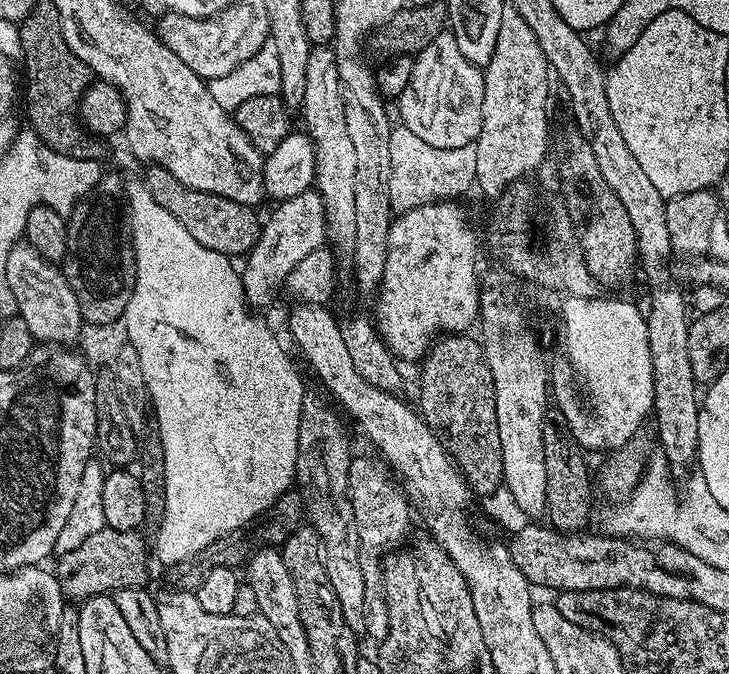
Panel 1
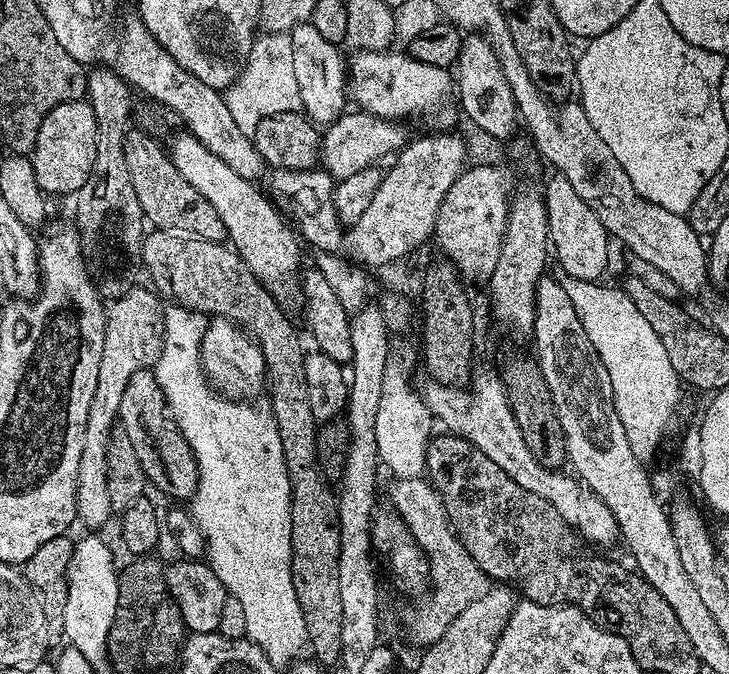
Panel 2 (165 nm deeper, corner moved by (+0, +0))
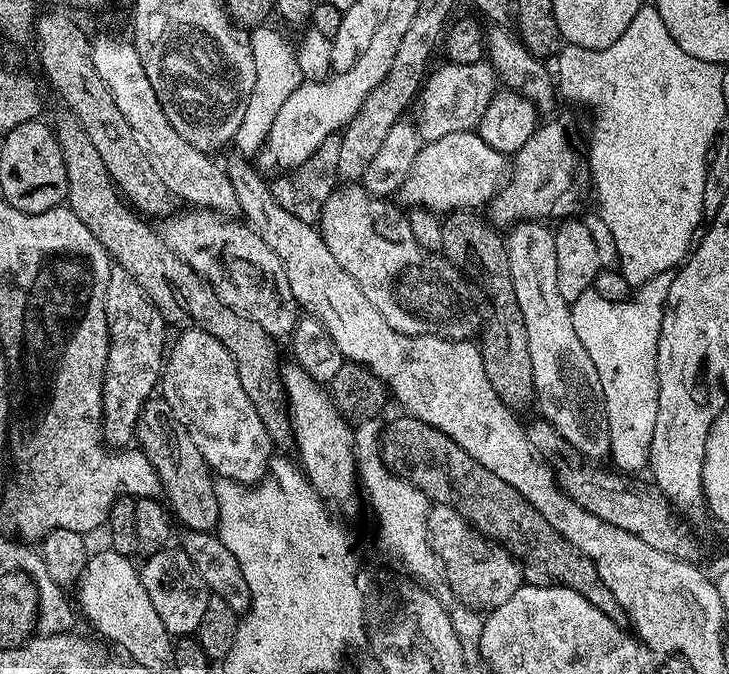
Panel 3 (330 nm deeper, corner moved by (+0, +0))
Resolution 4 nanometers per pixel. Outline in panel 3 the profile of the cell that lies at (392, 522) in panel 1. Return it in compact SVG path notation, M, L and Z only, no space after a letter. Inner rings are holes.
M445 504L431 505L428 523L440 527L440 536L431 537L432 550L444 570L444 580L450 590L448 592L455 597L457 604L468 610L491 610L518 594L520 585L525 583L524 573L516 559L507 555L501 545L481 536L467 520Z

